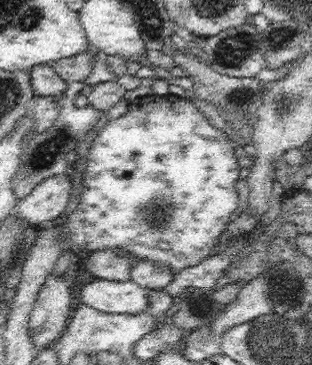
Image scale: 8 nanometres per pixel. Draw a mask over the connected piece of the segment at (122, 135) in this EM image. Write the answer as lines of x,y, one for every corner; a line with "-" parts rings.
174,90
166,95
150,94
140,97
129,102
127,111
121,117
108,121
101,131
94,138
89,147
81,148
81,157
83,165
78,167
85,173
83,178
83,191
80,194
79,203
70,216
62,225
62,237
64,237
65,249
70,248
72,253
79,251
99,251
101,249
115,249
120,247
125,251
132,253
135,259
148,259
163,268
175,274
180,273
185,267
194,267
200,265
207,257
211,255
211,249
217,245
219,235
224,232
227,224
231,221
231,213
238,207
237,191
235,190
235,182
239,179
240,166
234,154
235,146
245,141
235,141
229,136
228,132
223,132
217,127
213,127
211,123
198,111
198,106
181,92

